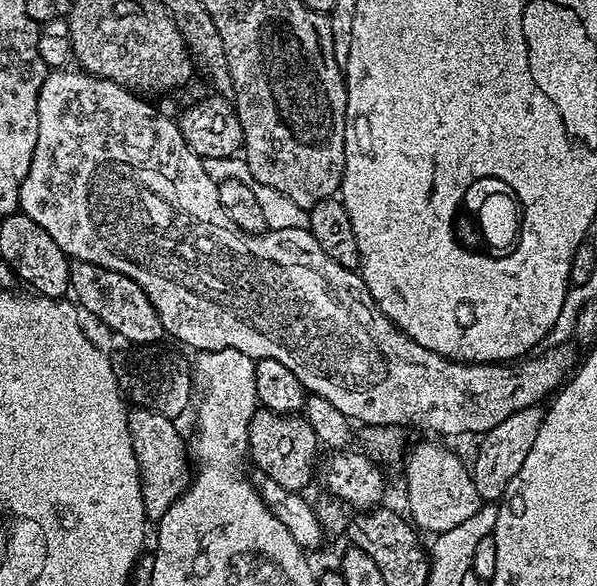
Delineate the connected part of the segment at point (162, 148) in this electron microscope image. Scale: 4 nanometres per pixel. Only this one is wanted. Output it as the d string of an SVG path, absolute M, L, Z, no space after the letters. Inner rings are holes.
M52 69L44 78L44 84L38 93L38 145L34 145L34 161L30 161L30 173L26 173L26 181L22 181L20 186L19 210L26 217L30 217L30 221L42 225L42 229L46 229L50 237L54 237L54 245L58 245L58 249L66 252L69 260L93 263L102 269L114 269L134 280L154 305L165 332L169 336L173 335L178 342L193 347L193 352L238 349L238 353L246 353L246 357L254 360L282 361L282 365L286 365L286 369L290 369L290 373L294 373L294 377L302 381L305 392L311 393L315 398L330 401L330 405L334 405L334 409L338 409L338 413L342 413L349 421L364 423L363 425L368 427L413 423L416 427L429 427L436 435L483 437L490 429L494 429L494 425L502 425L506 417L518 413L518 409L541 404L546 395L551 396L559 391L565 380L573 374L578 363L578 355L576 359L575 353L568 345L545 346L539 353L525 358L519 365L458 363L454 359L447 359L418 345L418 341L403 335L392 324L390 317L386 317L386 313L378 309L378 305L370 297L370 289L366 289L359 270L351 271L338 265L330 257L326 257L326 253L322 253L322 245L314 241L312 232L308 229L277 231L269 229L260 235L251 235L238 229L238 225L234 225L234 221L226 217L218 184L212 180L210 173L206 173L204 160L192 152L190 145L186 145L180 132L179 122L175 118L167 119L158 108L148 104L147 98L141 97L137 92L120 83L99 79L97 75L90 75L83 69L75 70Z

